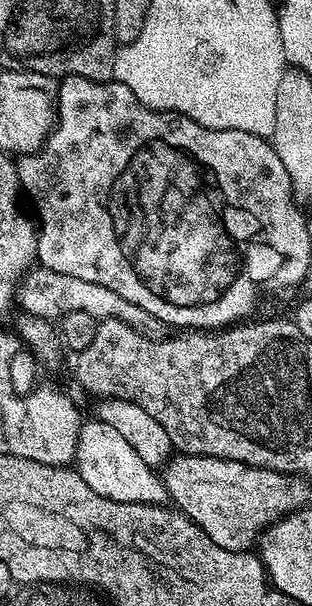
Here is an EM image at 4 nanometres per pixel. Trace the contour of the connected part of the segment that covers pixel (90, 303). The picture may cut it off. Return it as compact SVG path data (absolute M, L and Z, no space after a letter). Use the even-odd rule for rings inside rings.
M43 266L30 268L18 282L18 308L38 318L57 321L69 311L89 311L89 315L106 319L112 317L118 321L125 321L140 329L147 336L158 334L161 323L149 311L137 307L137 303L129 303L129 299L121 299L117 291L109 291L109 287L101 287L101 283L89 283L88 280L78 279L77 276L64 275L61 272L49 271Z

